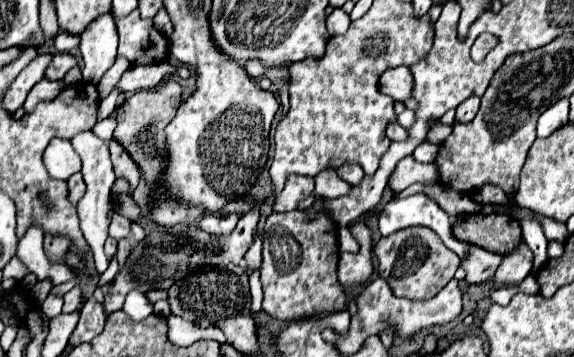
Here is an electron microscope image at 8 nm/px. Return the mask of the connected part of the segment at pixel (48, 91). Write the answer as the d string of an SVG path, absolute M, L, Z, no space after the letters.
M42 79L40 83L36 83L36 85L32 87L30 97L28 97L26 103L24 103L24 109L26 109L26 111L32 111L32 107L36 107L36 103L54 99L64 87L64 81L48 81L48 79Z

